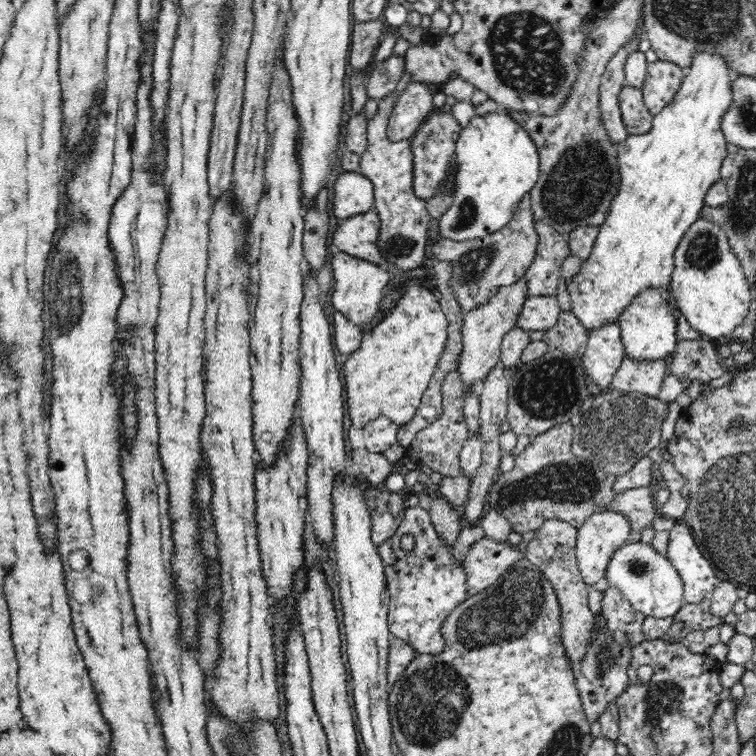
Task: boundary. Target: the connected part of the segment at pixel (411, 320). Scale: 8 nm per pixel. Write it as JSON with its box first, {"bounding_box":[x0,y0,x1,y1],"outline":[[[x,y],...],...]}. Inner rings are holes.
{"bounding_box":[343,278,449,428],"outline":[[[415,278],[407,280],[402,296],[396,301],[396,306],[390,314],[377,319],[373,325],[365,329],[360,347],[350,354],[343,365],[345,401],[352,427],[364,428],[368,422],[380,416],[385,416],[401,427],[414,418],[446,348],[448,323],[449,320],[440,306],[440,301],[432,295],[431,290],[422,283],[422,280]]]}

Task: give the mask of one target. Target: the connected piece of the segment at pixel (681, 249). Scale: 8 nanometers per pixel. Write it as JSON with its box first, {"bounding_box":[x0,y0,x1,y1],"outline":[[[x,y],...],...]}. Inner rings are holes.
{"bounding_box":[669,219,753,341],"outline":[[[705,219],[691,224],[675,252],[674,270],[669,282],[671,298],[675,306],[690,323],[690,326],[701,332],[702,336],[713,341],[727,340],[733,330],[740,326],[752,302],[753,292],[743,266],[729,245],[729,238],[723,228]]]}

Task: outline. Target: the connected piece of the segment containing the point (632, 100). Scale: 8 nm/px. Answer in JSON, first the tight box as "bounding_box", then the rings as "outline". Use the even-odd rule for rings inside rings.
{"bounding_box":[619,85,653,135],"outline":[[[624,85],[619,95],[624,127],[630,135],[644,135],[653,126],[653,117],[644,105],[641,88]]]}

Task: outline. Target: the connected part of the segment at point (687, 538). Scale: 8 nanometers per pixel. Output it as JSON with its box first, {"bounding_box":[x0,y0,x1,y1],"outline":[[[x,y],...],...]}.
{"bounding_box":[668,521,720,603],"outline":[[[677,521],[668,531],[668,561],[684,584],[684,602],[696,603],[710,598],[720,578],[709,560],[700,553],[693,530]]]}

